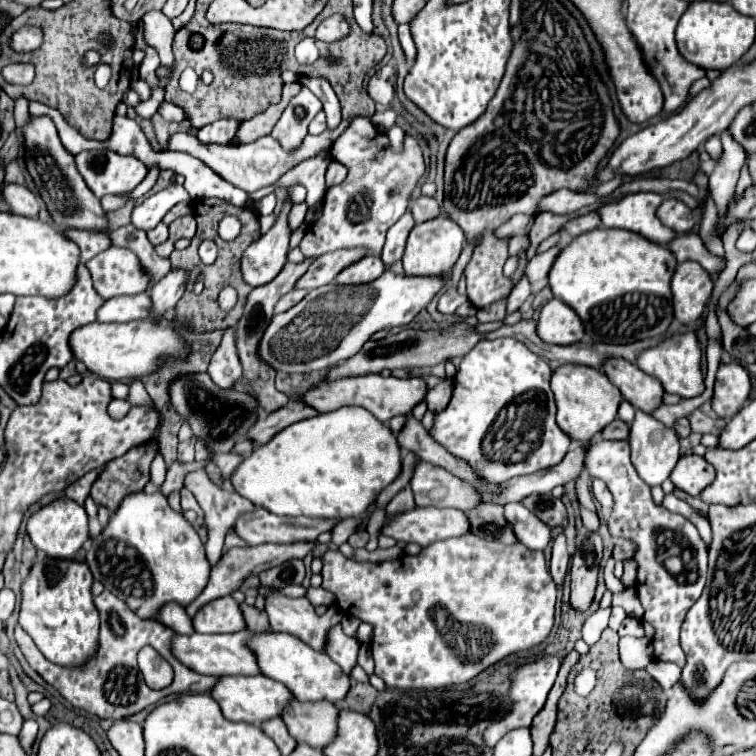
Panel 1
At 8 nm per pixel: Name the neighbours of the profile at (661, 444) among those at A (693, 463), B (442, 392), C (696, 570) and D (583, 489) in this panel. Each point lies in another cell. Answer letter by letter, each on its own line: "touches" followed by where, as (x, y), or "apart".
A: touches (673, 466)
B: apart
C: touches (634, 467)
D: apart

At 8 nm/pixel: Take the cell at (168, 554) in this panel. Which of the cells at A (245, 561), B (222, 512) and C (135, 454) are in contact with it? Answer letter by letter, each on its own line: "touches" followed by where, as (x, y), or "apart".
A: touches (203, 588)
B: touches (207, 556)
C: touches (126, 497)

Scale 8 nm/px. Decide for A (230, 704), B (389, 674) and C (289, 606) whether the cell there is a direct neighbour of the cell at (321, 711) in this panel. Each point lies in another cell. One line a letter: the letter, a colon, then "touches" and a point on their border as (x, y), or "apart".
A: touches (286, 707)
B: apart
C: apart

